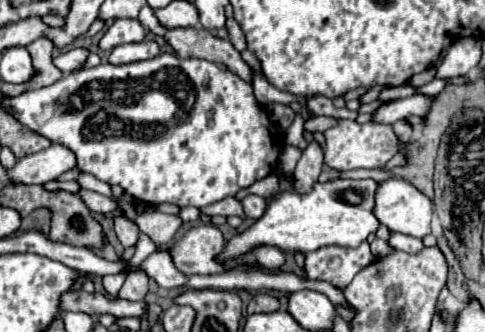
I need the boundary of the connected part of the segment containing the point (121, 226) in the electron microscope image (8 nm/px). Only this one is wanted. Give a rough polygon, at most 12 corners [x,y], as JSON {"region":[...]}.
{"region":[[116,216],[114,230],[124,248],[138,242],[138,226]]}

